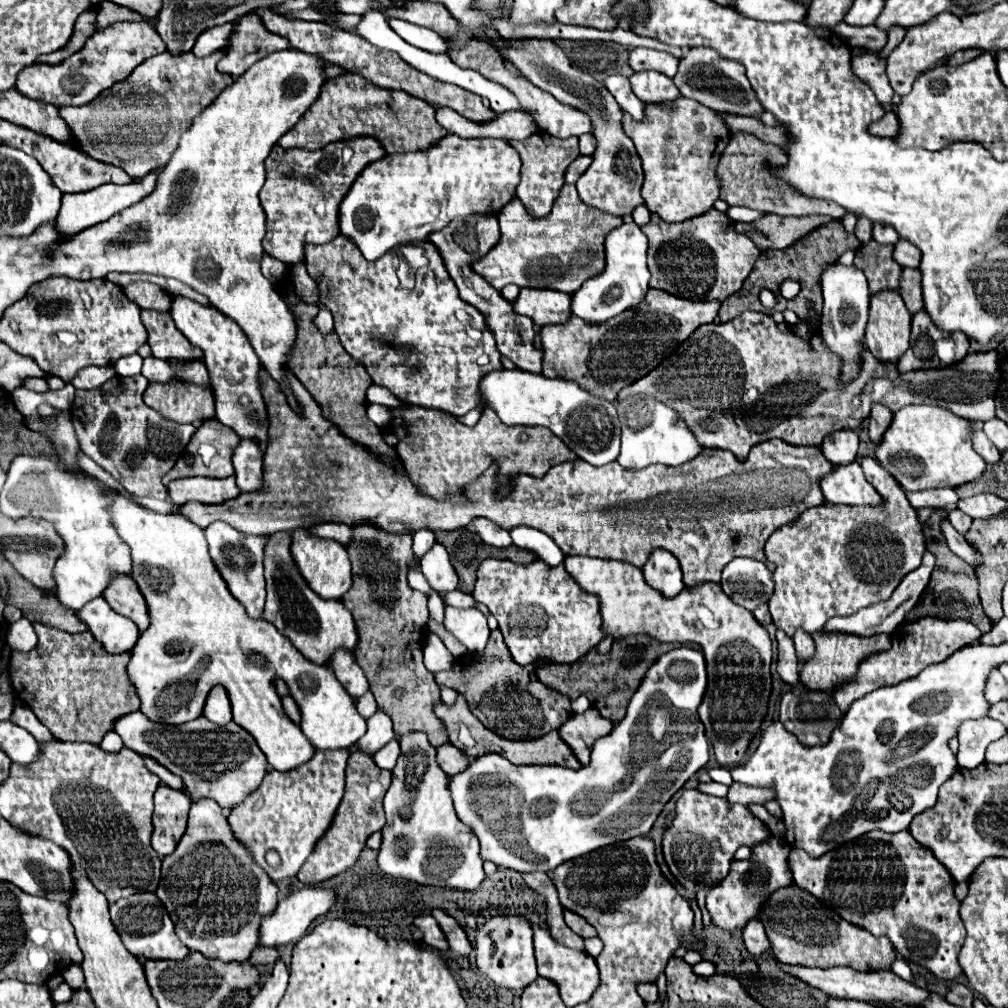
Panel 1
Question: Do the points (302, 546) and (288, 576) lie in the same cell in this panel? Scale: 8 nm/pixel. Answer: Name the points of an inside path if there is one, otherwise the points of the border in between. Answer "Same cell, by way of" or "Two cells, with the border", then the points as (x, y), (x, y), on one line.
Two cells, with the border (292, 533), (291, 552), (296, 562), (297, 570), (300, 570), (310, 589), (316, 592), (322, 599), (342, 600)

